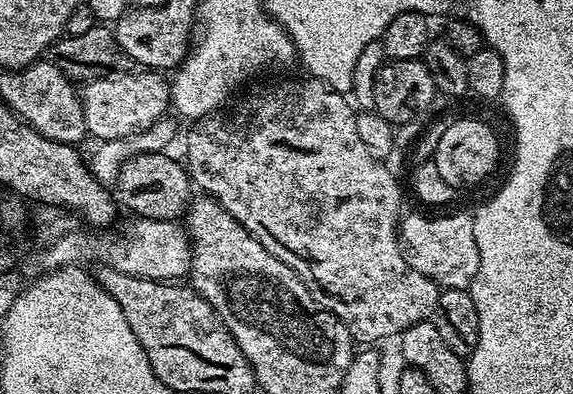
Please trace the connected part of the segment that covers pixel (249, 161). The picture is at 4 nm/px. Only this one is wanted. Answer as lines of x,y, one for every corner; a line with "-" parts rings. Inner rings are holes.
302,77
303,79
283,79
280,83
271,83
268,87
259,87
256,91
248,93
244,99
239,99
228,111
219,109
207,116
198,124
199,127
187,139
187,159
185,166
188,176
196,188
199,187
204,196
218,201
223,208
232,215
252,237
277,261
289,265
295,274
309,289
313,301
318,307
335,315
347,327
352,340
359,339
363,345
375,345
378,339
387,339
390,335
402,336
413,325
428,322
434,316
437,297
440,287
431,279
424,279
413,271
403,256
403,249
399,246
399,229
401,226
401,210
399,211
399,187
395,179
386,171
384,164
374,159
361,142
361,136
357,133
356,112
349,102
348,96
341,91
335,91
328,83
322,83
320,79

